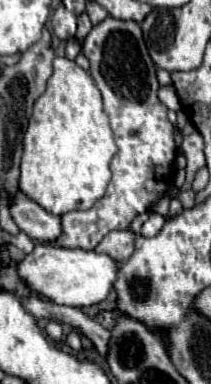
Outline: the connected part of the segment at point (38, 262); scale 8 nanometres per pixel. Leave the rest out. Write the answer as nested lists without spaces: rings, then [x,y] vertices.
[[[37,244],[31,254],[27,254],[19,264],[17,272],[21,280],[31,288],[31,292],[49,298],[55,304],[65,306],[91,306],[107,298],[117,278],[119,264],[113,262],[107,254],[97,254],[93,250],[71,250],[55,244]]]

